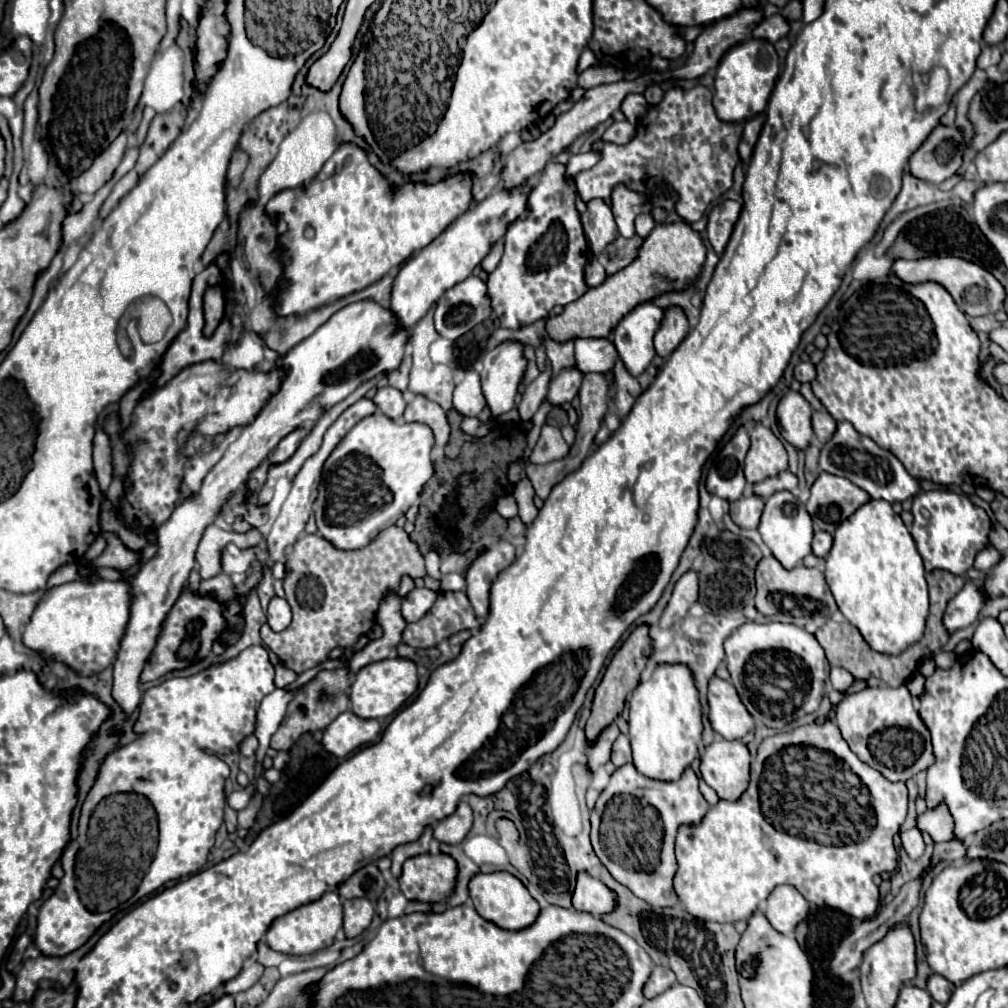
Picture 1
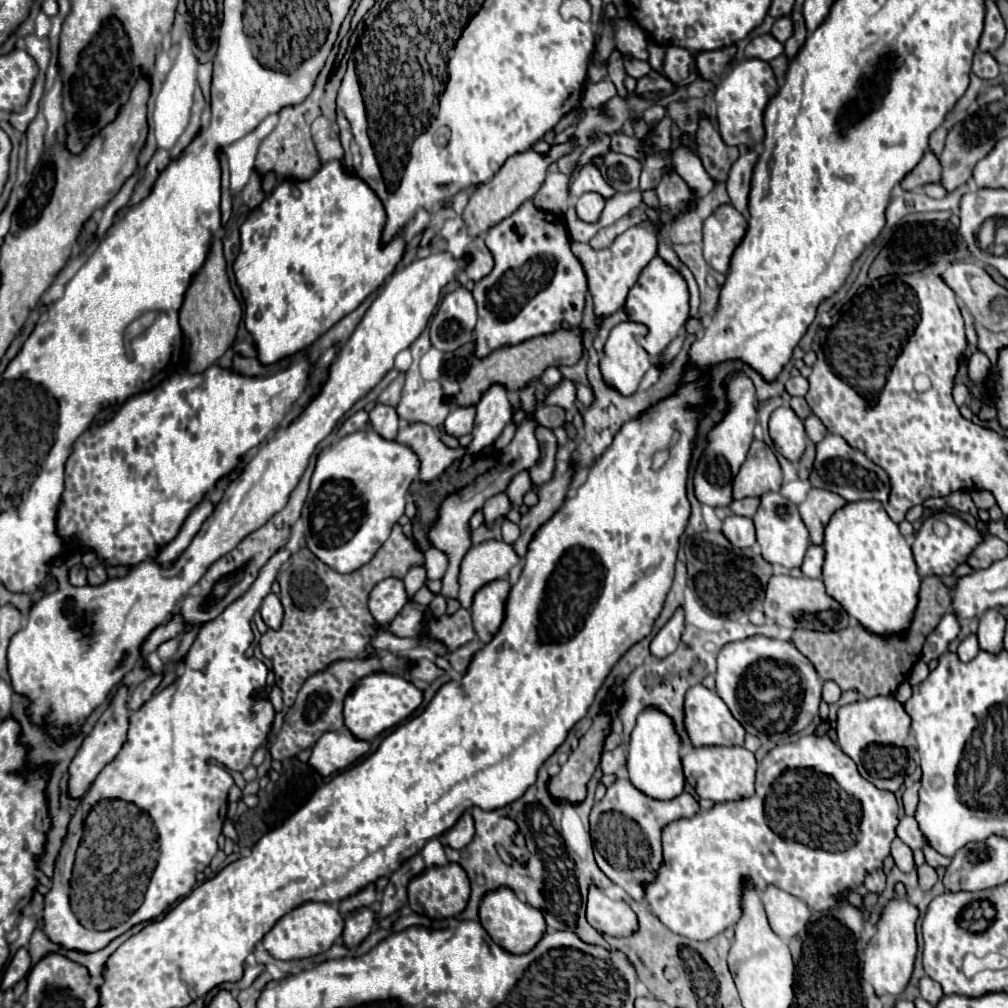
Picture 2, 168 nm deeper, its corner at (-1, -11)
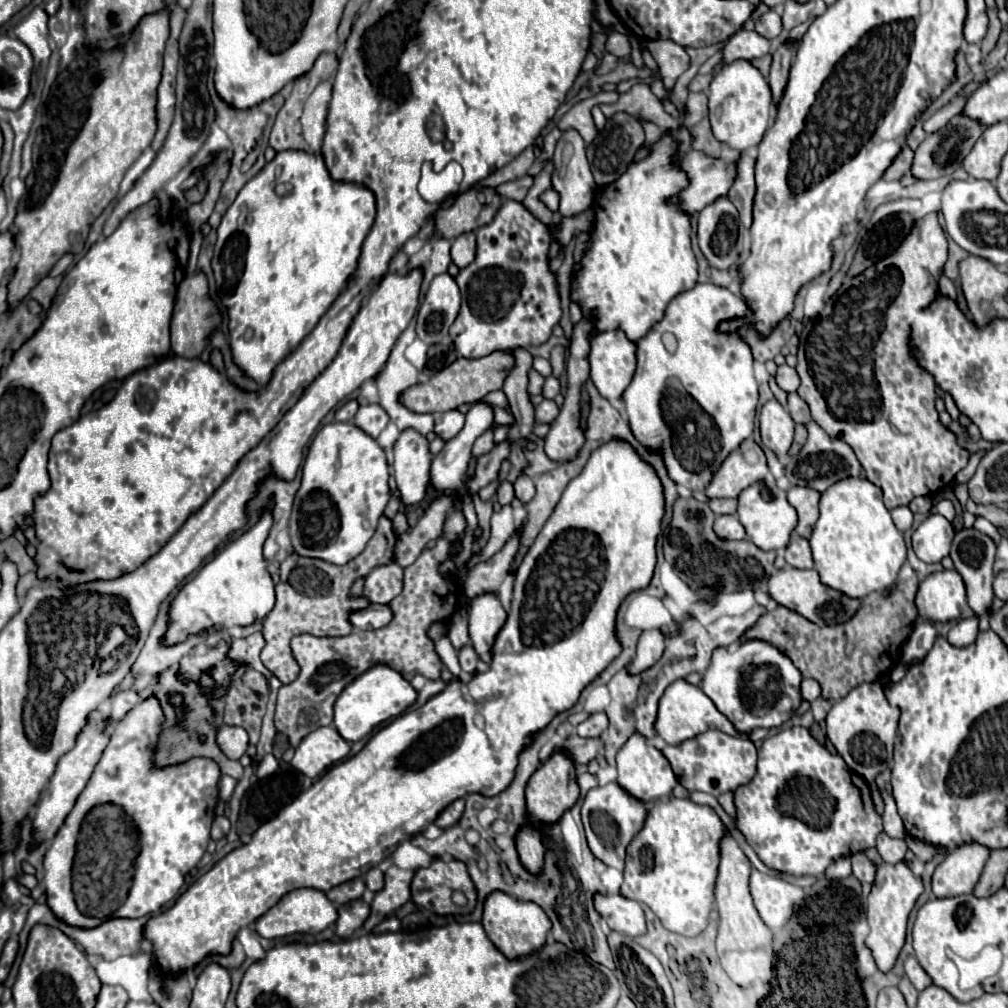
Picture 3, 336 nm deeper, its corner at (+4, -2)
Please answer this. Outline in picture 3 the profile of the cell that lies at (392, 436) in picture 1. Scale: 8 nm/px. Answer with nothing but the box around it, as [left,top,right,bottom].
[289,422,391,564]

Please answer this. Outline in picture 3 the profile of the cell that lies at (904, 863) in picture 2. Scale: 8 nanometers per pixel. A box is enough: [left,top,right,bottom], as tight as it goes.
[877,832,907,864]

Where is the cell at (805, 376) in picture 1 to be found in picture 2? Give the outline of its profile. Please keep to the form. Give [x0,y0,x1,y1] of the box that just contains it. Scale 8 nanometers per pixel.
[786,377,808,397]

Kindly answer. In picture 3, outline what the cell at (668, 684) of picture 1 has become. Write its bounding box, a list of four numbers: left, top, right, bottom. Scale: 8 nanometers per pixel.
[617,734,677,802]

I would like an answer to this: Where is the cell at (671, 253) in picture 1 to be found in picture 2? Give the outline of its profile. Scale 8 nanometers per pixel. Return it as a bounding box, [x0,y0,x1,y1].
[444,329,582,407]

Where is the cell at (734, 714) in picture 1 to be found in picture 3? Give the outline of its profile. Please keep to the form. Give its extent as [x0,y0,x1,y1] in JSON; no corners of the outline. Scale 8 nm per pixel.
[655,678,743,744]

